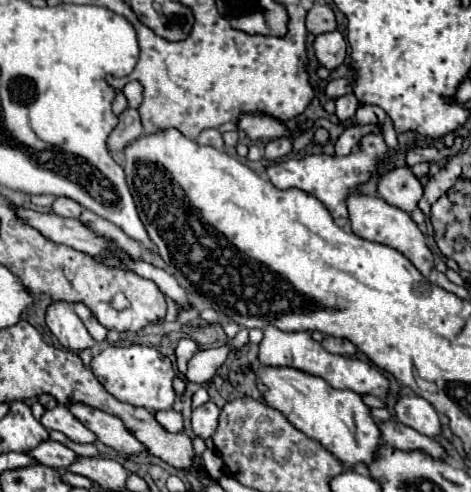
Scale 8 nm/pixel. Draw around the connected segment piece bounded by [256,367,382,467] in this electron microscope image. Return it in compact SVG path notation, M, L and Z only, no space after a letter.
M262 367L256 375L266 383L266 403L280 411L298 431L316 439L336 459L348 465L370 465L382 443L378 421L370 415L362 397L354 391L338 391L324 379L288 367Z

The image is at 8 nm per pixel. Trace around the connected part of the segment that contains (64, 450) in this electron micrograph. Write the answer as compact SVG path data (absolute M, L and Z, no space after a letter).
M44 441L34 451L30 451L30 455L38 459L42 465L56 469L66 469L68 463L76 459L76 453L58 441Z

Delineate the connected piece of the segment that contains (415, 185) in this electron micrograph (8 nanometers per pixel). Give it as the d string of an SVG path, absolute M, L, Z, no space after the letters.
M400 167L400 169L390 169L380 179L378 193L386 203L406 213L412 213L422 197L422 185L408 167Z

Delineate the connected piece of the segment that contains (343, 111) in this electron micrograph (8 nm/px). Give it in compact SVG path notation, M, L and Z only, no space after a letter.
M353 93L341 96L335 100L335 114L340 121L346 121L355 115L360 103Z

